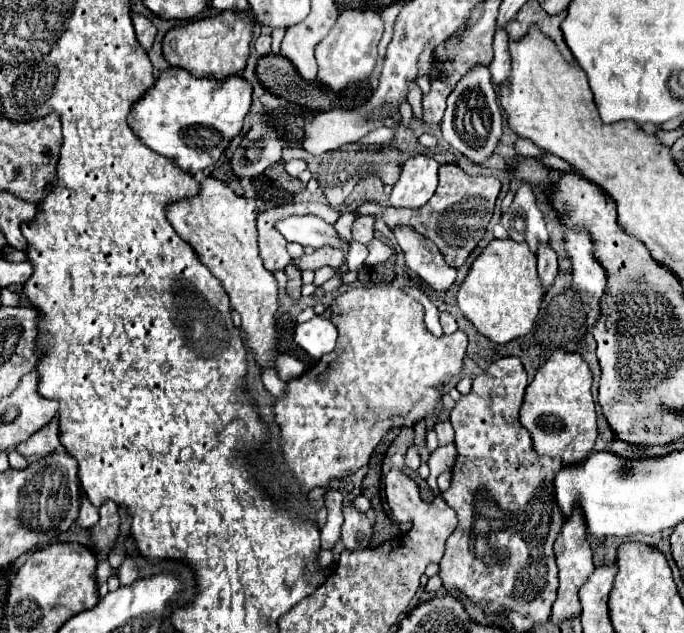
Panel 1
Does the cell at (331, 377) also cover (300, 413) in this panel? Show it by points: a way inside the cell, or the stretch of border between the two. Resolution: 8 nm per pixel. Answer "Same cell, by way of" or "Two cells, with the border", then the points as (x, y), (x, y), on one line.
Same cell, by way of (322, 397), (293, 398), (291, 410)

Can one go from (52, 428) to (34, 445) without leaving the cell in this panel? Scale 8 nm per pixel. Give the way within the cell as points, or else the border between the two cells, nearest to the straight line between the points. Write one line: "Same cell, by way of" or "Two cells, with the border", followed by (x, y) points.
Same cell, by way of (42, 434)

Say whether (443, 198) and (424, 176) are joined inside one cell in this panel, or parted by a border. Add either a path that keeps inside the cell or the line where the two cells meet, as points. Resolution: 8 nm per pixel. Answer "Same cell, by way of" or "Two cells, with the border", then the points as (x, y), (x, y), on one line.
Two cells, with the border (391, 206), (419, 209), (427, 204), (437, 191), (440, 165)

